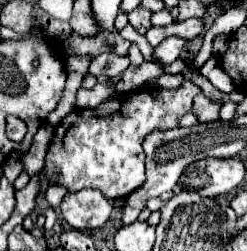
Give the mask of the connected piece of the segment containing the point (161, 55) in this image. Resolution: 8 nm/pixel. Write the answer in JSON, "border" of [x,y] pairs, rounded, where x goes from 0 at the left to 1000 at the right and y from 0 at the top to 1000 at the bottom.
{"border":[[[692,143],[692,151],[668,151],[628,199],[619,199],[619,239],[628,247],[652,247],[652,255],[692,255],[725,231],[733,215],[733,191],[749,183],[749,167],[717,143]]]}

